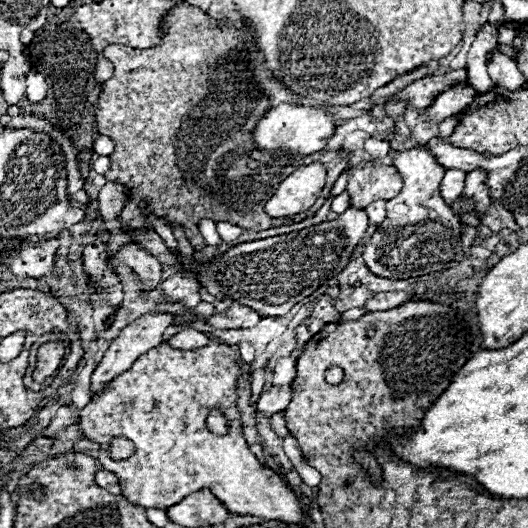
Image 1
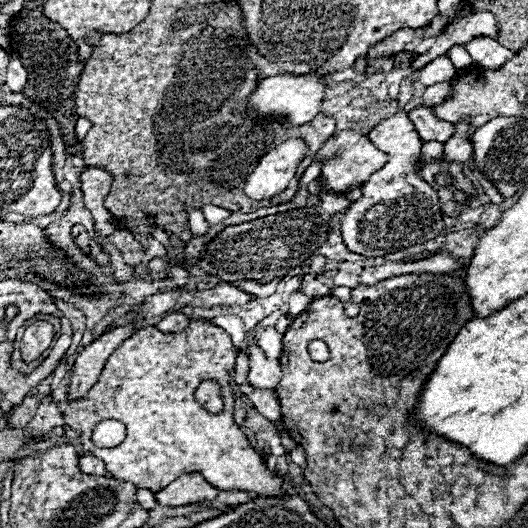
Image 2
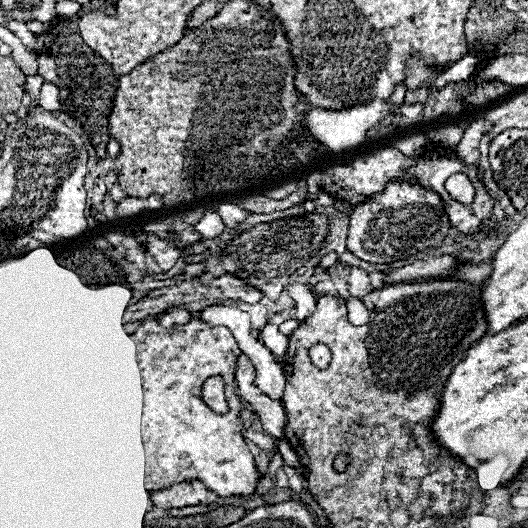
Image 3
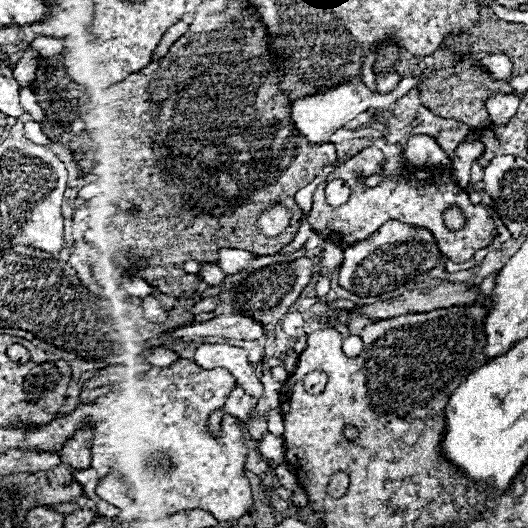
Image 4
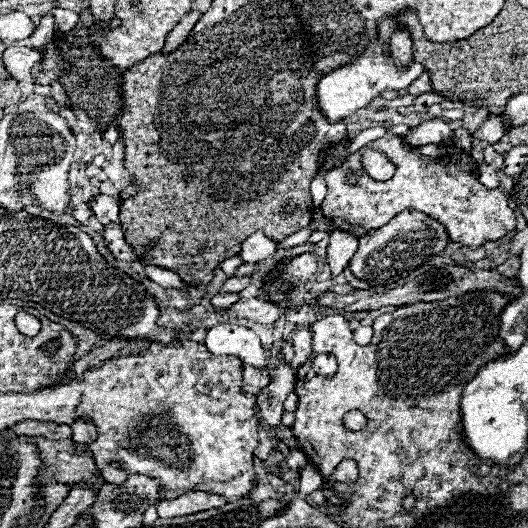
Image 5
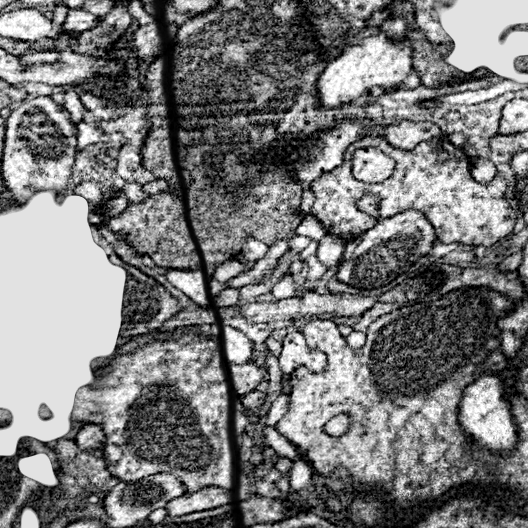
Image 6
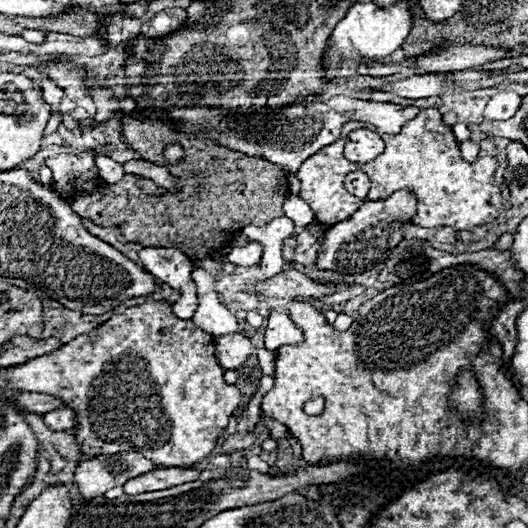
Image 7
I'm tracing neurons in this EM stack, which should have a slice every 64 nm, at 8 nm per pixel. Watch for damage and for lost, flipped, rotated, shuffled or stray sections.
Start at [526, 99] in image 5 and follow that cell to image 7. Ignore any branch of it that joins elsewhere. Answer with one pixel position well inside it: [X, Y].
[505, 104]

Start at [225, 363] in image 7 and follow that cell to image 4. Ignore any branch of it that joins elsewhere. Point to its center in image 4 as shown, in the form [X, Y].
[241, 406]

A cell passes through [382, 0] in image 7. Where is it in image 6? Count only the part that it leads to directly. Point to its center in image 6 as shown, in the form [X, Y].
[395, 28]

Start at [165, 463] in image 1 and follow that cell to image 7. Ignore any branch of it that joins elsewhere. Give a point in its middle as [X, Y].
[146, 383]

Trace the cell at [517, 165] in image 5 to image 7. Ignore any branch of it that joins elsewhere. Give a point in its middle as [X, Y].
[522, 170]

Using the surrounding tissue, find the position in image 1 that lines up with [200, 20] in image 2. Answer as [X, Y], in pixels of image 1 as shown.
[224, 39]

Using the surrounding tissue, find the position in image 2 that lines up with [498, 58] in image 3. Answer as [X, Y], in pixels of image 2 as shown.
[466, 18]

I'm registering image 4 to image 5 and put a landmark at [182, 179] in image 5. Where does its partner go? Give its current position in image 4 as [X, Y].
[167, 196]

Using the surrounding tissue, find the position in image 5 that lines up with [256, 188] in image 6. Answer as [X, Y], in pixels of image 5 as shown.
[265, 186]

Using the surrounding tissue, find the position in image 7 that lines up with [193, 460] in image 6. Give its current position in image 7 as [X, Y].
[152, 439]

